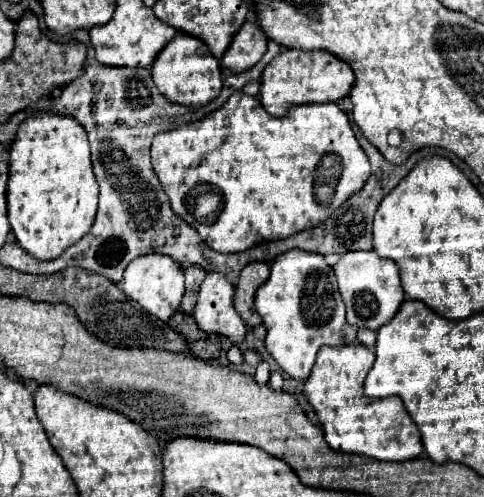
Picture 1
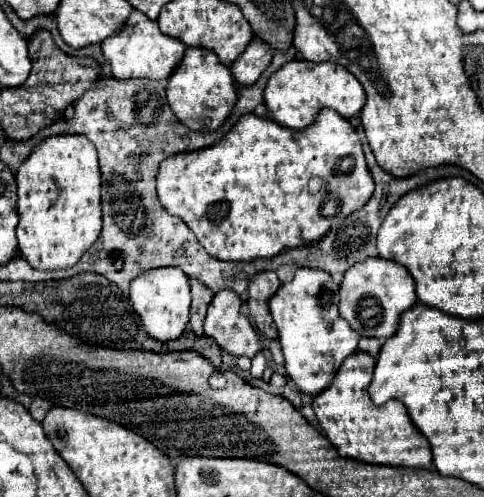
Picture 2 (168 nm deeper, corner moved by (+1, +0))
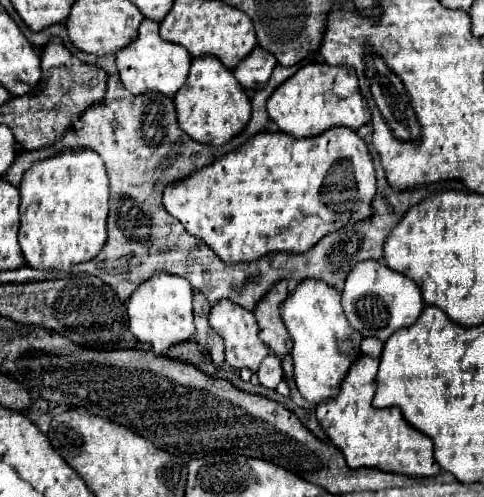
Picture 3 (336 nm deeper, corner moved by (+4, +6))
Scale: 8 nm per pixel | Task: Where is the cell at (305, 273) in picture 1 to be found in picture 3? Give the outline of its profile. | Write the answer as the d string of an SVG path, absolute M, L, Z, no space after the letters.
M304 280L284 300L280 312L294 340L292 348L294 382L300 394L312 404L336 398L350 366L362 354L360 352L362 334L348 324L340 304L340 292L322 280Z

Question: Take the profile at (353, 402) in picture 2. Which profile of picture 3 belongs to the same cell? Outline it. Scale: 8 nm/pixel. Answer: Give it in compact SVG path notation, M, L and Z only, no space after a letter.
M360 356L348 376L342 382L340 394L334 400L326 400L318 404L316 418L332 444L344 454L350 468L376 468L382 472L396 472L404 476L436 476L440 474L440 466L432 456L432 440L412 428L402 416L398 408L372 408L372 398L376 390L376 372L378 360L372 356Z

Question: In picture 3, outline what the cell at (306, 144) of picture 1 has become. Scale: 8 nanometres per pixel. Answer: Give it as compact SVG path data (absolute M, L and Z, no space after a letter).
M330 128L328 132L320 134L320 136L314 136L314 138L304 138L304 140L298 140L298 138L292 138L290 134L284 134L284 132L262 132L262 134L256 134L250 142L246 142L240 150L236 152L230 152L226 156L222 156L220 160L216 160L216 164L210 164L194 174L190 174L188 178L176 182L176 184L170 184L166 190L164 190L164 206L166 210L178 218L184 228L188 230L188 234L204 240L216 254L222 262L230 262L230 264L236 264L236 262L254 262L270 252L294 252L294 254L302 254L306 252L308 248L314 248L314 244L318 244L320 238L324 238L326 234L334 232L334 230L340 230L344 228L346 224L354 224L354 222L360 222L360 220L368 220L372 218L372 200L374 200L374 194L376 194L376 174L374 174L374 164L372 164L372 156L368 154L368 146L366 142L352 130L348 128Z

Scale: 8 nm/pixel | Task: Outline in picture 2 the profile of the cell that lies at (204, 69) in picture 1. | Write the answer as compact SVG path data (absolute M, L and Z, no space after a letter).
M187 48L177 70L167 78L167 100L177 120L193 130L217 130L229 116L237 98L237 84L227 66L219 62L215 52L203 48Z

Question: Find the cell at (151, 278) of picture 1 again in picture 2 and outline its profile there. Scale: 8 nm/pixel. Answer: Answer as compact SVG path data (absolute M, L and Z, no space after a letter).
M167 266L167 268L155 268L139 274L139 278L131 280L129 298L135 312L141 316L143 328L147 330L147 334L151 334L151 338L167 342L179 338L187 328L191 294L189 294L189 278L183 274L181 268Z

